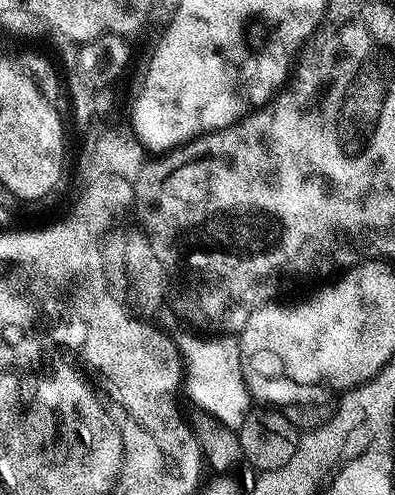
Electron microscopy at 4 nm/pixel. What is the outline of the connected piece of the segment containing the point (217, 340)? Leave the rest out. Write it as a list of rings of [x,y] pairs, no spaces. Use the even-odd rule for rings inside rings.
[[[211,335],[202,341],[195,337],[185,345],[185,393],[212,421],[234,431],[242,429],[253,408],[251,389],[247,385],[240,342],[231,335]]]

